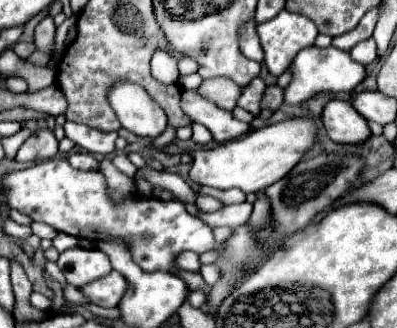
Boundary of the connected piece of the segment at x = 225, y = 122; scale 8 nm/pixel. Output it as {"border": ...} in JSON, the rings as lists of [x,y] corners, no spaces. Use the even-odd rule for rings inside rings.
{"border":[[[182,91],[180,107],[192,119],[192,123],[204,125],[218,143],[232,141],[250,131],[248,123],[236,121],[230,111],[222,111],[214,103],[208,103],[208,99],[200,97],[196,91]]]}

